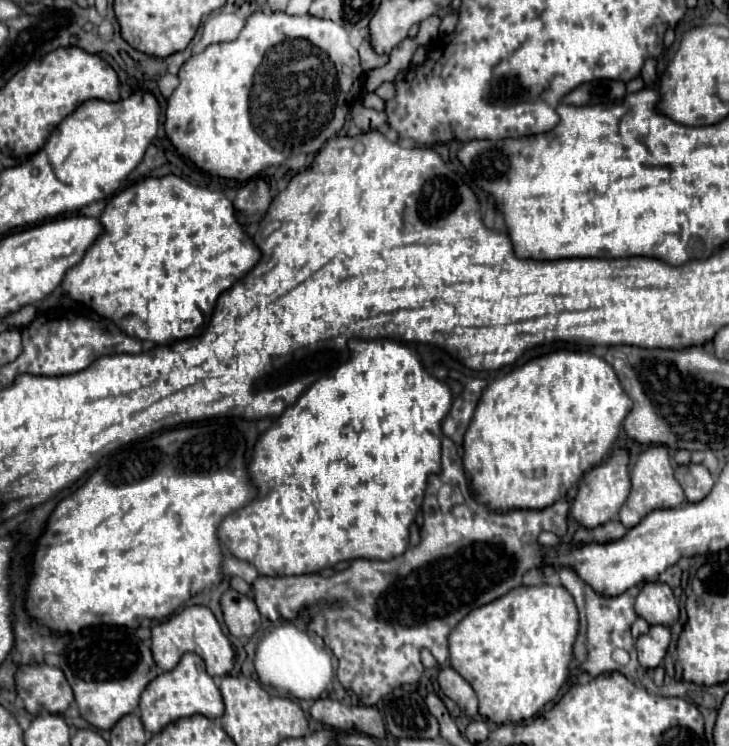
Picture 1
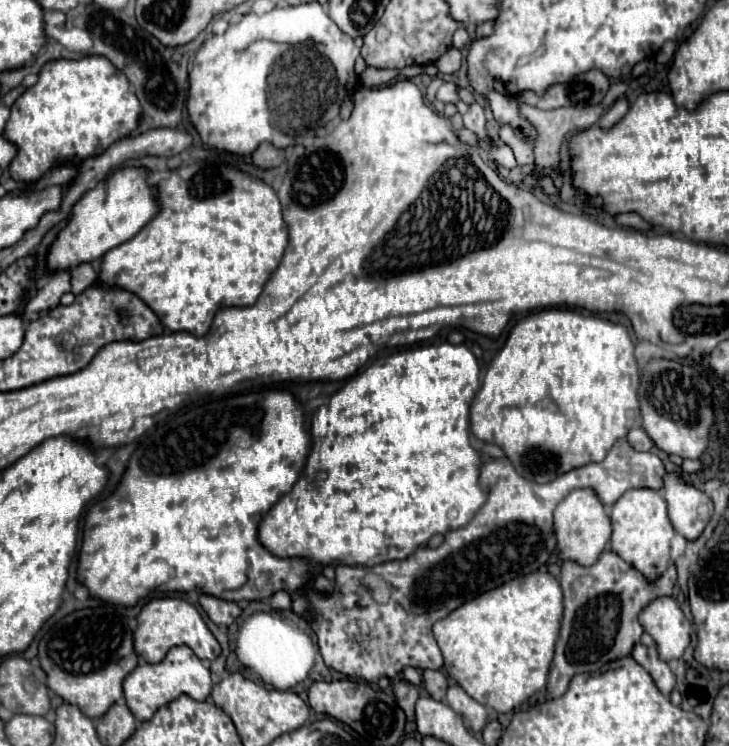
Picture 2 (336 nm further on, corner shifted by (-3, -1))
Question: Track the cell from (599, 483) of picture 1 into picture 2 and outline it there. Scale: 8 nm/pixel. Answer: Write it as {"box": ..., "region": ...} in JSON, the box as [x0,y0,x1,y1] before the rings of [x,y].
{"box":[554,489,612,567],"region":[[[576,489],[572,491],[556,509],[554,509],[554,535],[558,541],[558,557],[562,561],[576,561],[578,565],[590,567],[598,561],[600,553],[606,549],[612,525],[604,511],[600,499],[592,493],[592,489]]]}

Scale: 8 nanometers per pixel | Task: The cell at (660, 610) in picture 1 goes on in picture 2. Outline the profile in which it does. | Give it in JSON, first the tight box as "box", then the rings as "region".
{"box":[640,597,692,661],"region":[[[658,597],[640,613],[640,625],[656,641],[662,661],[680,659],[690,645],[692,625],[672,597]]]}

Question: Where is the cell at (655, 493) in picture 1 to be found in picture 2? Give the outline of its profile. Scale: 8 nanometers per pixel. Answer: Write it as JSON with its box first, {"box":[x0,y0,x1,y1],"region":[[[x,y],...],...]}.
{"box":[610,489,676,583],"region":[[[630,489],[626,491],[610,509],[612,539],[610,547],[620,555],[630,567],[642,573],[650,583],[654,583],[670,565],[670,539],[676,535],[672,523],[668,521],[666,501],[660,491],[654,489]]]}

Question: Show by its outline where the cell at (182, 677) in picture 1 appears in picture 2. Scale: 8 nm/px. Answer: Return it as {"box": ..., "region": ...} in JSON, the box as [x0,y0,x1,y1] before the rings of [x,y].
{"box":[122,645,212,721],"region":[[[180,645],[180,647],[172,647],[168,651],[168,655],[156,665],[150,665],[150,663],[138,665],[122,681],[122,689],[124,689],[126,705],[132,711],[132,715],[138,721],[148,721],[156,713],[156,709],[166,705],[168,701],[180,697],[182,693],[190,695],[192,699],[204,701],[210,695],[210,691],[212,691],[212,679],[210,679],[210,671],[192,653],[192,649],[188,649],[186,645]]]}

